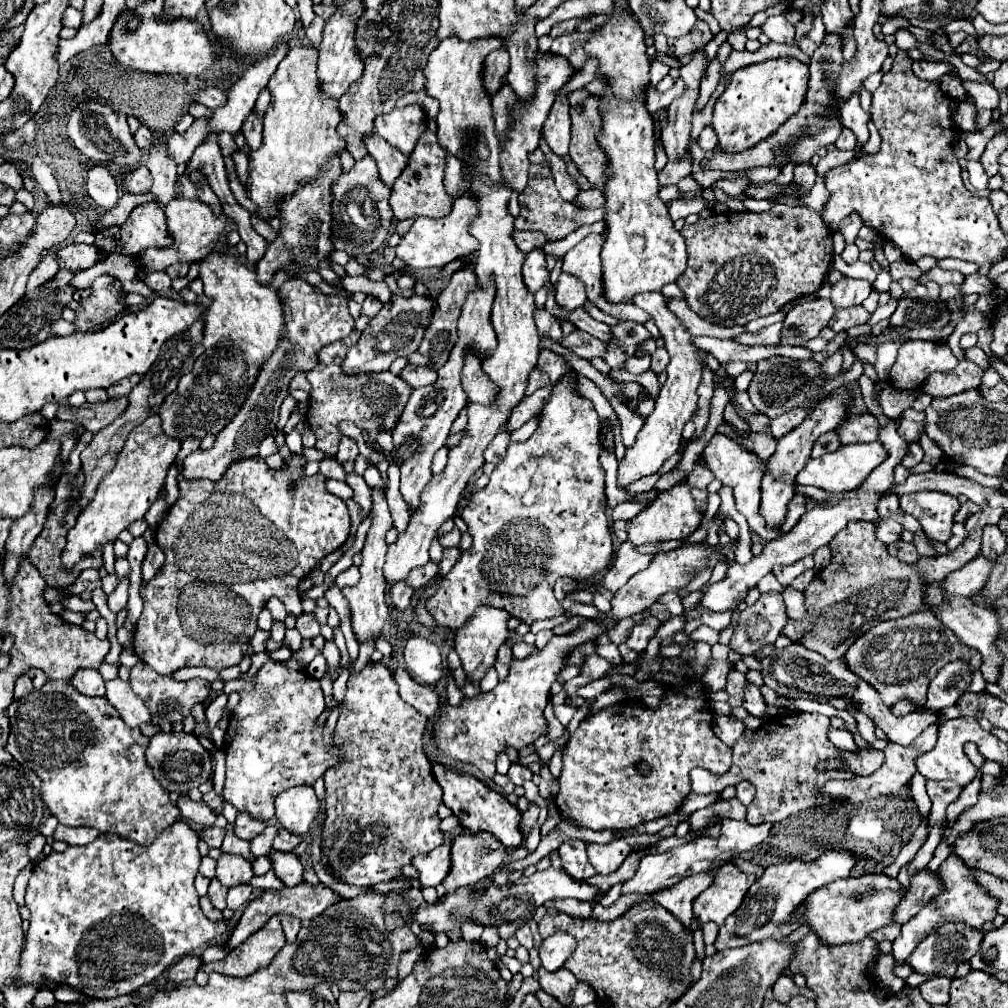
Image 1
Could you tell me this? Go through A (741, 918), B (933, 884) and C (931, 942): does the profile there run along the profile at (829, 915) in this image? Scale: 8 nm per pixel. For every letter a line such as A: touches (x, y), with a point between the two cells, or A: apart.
A: touches (816, 890)
B: touches (897, 906)
C: apart

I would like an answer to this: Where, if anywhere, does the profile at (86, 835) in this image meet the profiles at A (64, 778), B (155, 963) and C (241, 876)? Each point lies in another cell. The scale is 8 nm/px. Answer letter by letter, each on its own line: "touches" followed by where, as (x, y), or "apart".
A: touches (81, 826)
B: touches (85, 844)
C: apart

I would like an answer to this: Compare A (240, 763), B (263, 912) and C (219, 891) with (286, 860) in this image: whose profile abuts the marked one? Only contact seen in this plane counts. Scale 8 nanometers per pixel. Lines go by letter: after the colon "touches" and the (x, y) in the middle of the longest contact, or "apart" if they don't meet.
A: apart
B: touches (293, 886)
C: apart

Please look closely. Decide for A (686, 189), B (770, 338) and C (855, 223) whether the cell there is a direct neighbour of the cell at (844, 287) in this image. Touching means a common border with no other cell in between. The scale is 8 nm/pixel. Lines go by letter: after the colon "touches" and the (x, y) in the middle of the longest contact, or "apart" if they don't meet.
A: apart
B: apart
C: apart

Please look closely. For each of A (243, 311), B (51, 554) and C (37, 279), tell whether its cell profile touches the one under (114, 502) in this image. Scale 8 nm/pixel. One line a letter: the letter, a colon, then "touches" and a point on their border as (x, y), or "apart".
A: touches (165, 433)
B: touches (65, 545)
C: apart

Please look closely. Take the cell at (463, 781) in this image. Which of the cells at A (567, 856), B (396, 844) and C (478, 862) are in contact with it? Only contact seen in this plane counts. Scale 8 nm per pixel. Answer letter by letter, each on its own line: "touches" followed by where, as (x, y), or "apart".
A: apart
B: touches (437, 783)
C: touches (480, 830)

